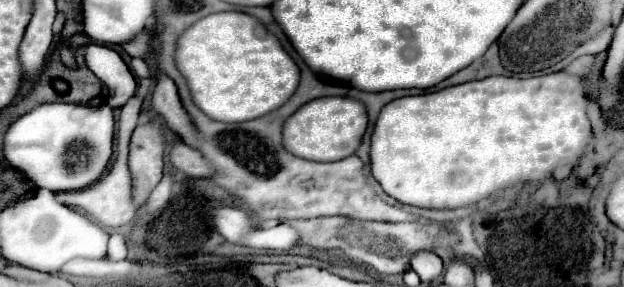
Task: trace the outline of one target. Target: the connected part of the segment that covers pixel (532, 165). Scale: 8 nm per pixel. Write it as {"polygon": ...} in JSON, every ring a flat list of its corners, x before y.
{"polygon":[[554,72,534,78,490,76,450,86,422,96,406,96,386,104,372,132,370,170,384,192,402,204,418,208,464,208,516,184,542,182,562,162,572,166,592,144,592,126,586,114,586,78]]}

